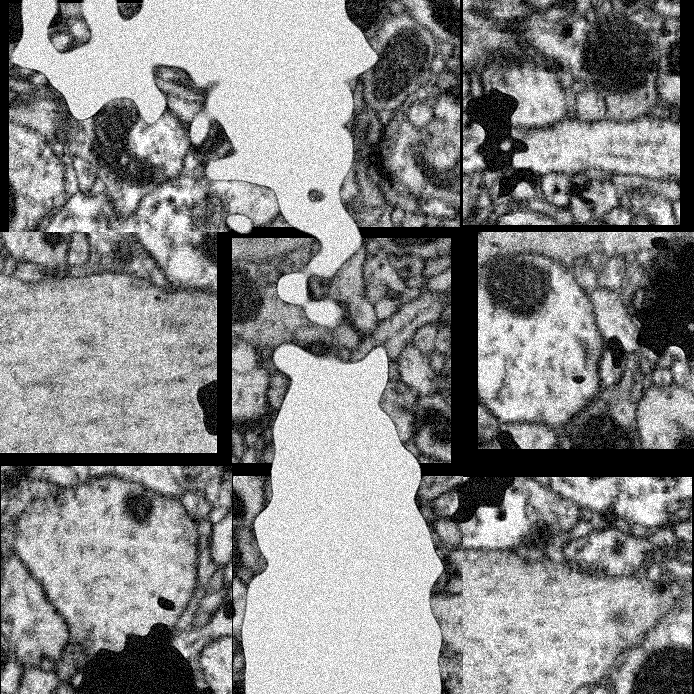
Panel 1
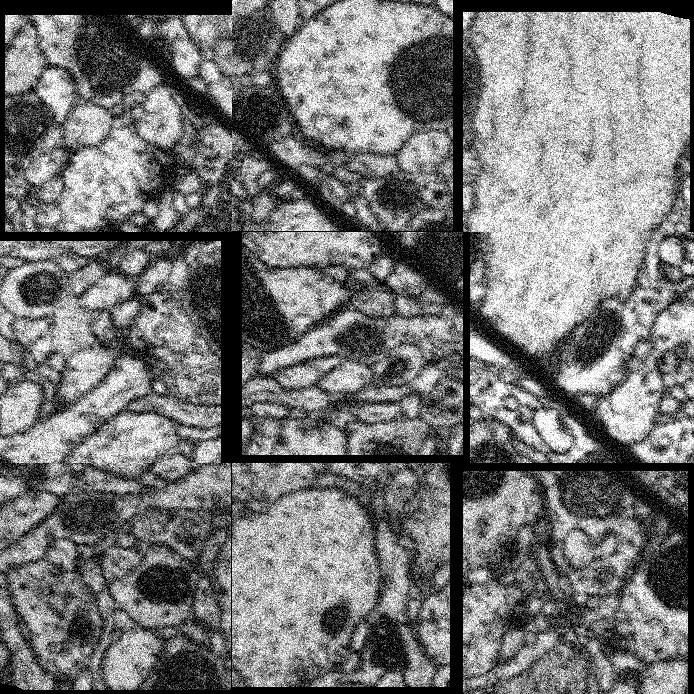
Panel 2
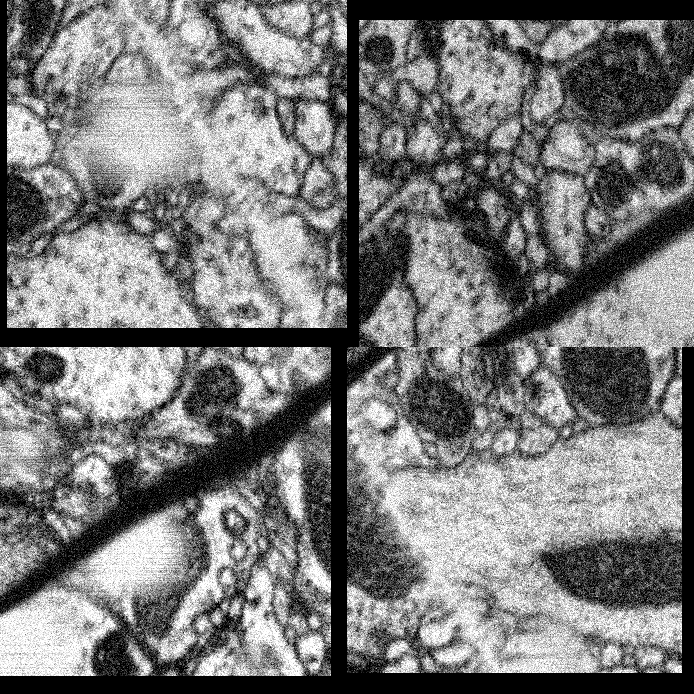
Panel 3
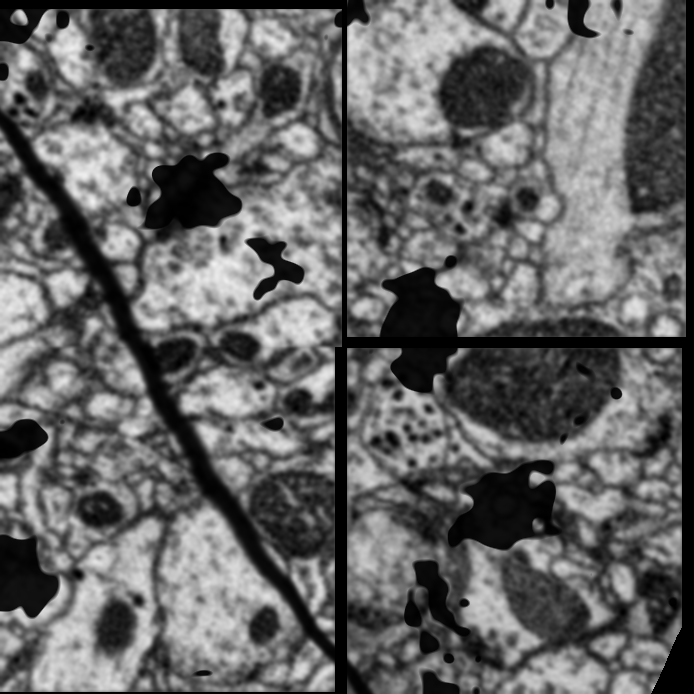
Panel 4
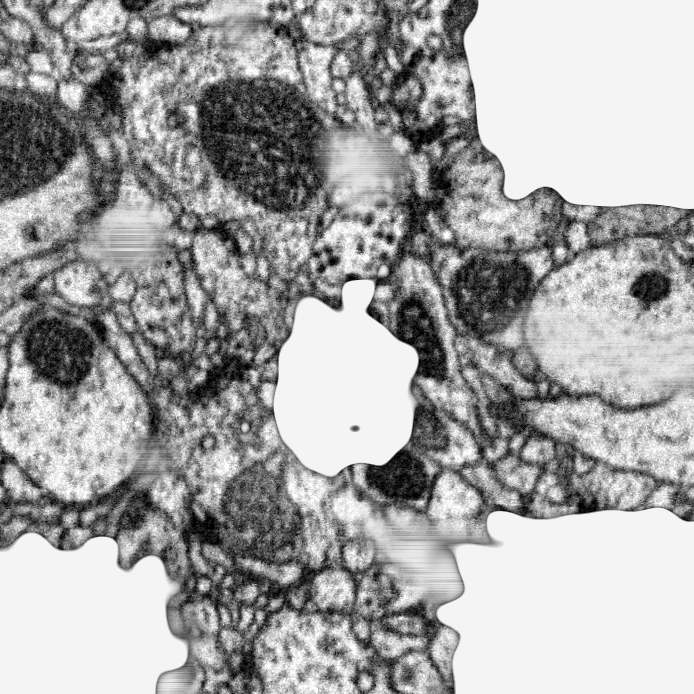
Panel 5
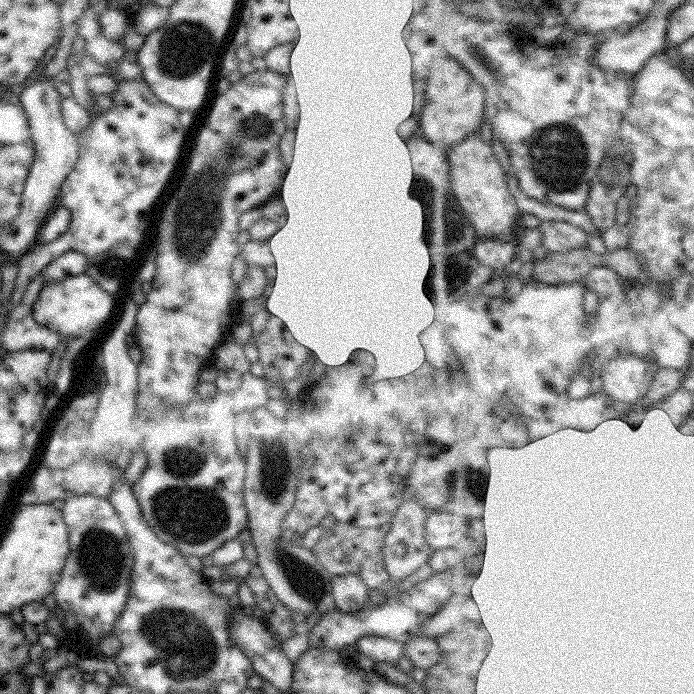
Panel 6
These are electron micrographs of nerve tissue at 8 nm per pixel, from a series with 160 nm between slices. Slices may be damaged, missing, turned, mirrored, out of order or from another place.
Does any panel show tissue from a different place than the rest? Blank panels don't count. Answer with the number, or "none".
6

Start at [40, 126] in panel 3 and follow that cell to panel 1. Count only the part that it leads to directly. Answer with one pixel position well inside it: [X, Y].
[226, 663]

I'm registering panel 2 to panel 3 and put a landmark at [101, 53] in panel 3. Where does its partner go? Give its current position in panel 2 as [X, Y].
[39, 577]

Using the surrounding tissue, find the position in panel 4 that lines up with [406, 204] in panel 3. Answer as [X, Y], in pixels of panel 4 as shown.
[172, 277]

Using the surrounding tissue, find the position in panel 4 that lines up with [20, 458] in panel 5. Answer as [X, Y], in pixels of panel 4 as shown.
[391, 0]

